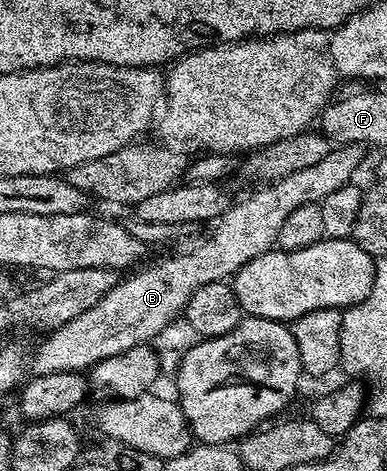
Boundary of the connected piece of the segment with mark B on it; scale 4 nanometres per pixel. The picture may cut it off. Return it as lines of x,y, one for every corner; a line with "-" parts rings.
339,145
315,166
296,171
280,181
264,184
244,201
236,200
217,218
213,225
215,230
200,245
193,246
188,253
167,257
148,269
135,271
140,273
127,275
132,277
124,276
113,291
97,303
97,307
89,307
89,311
77,315
77,319
69,319
69,323
46,334
35,349
35,358
32,361
30,358
30,372
40,377
53,375
57,371
87,371
110,356
148,344
170,321
176,320
186,310
189,299
197,290
214,281
234,278
242,265
268,252
276,244
282,224
289,219
289,215
293,215
293,211
297,211
297,207
319,205
341,187
352,184
354,177
351,176
358,171
363,153
365,149
362,145

